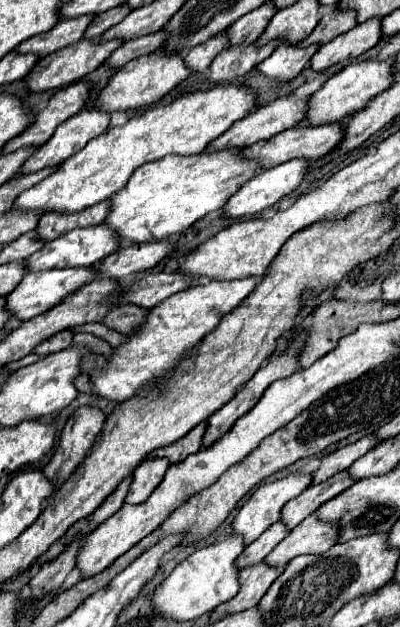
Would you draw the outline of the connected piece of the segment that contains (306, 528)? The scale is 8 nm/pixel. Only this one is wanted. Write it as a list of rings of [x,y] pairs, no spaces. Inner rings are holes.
[[[311,514],[291,530],[291,534],[265,558],[265,562],[271,562],[273,566],[285,566],[289,560],[301,554],[321,554],[329,550],[337,544],[337,540],[337,522],[323,522]]]

